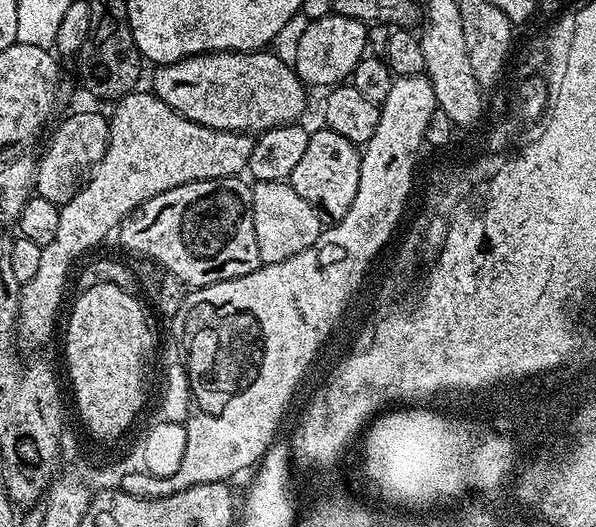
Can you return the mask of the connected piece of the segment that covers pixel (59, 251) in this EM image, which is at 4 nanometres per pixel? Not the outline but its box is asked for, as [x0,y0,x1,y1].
[18,91,256,348]

